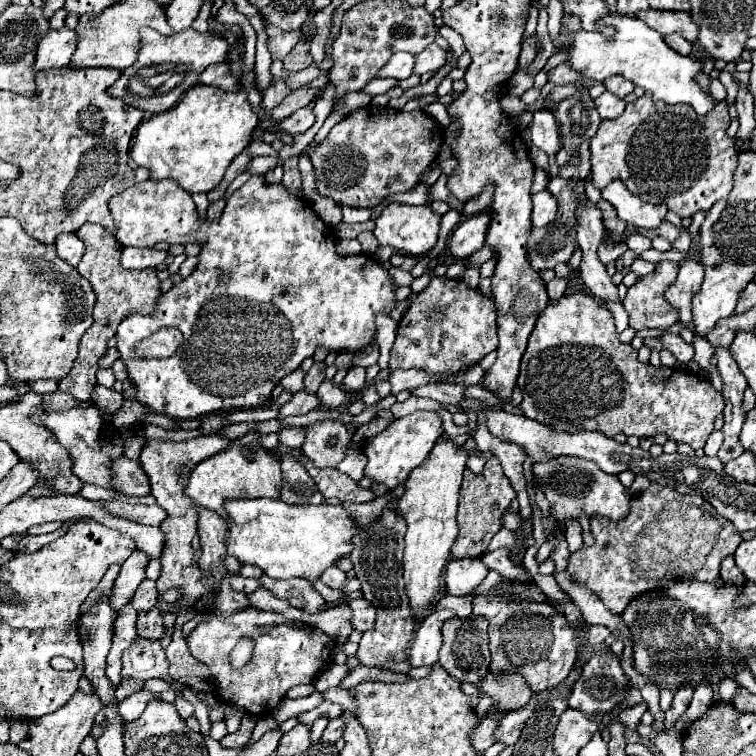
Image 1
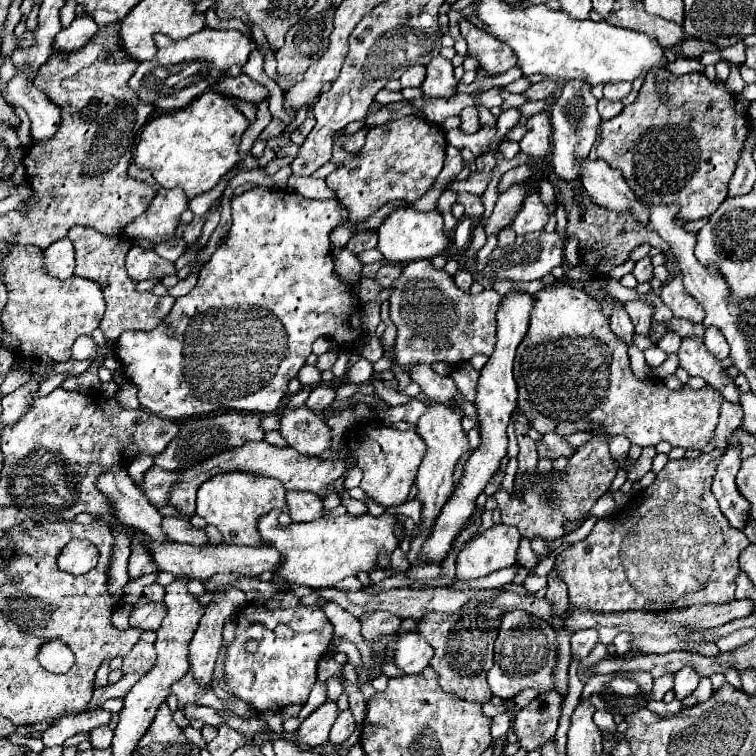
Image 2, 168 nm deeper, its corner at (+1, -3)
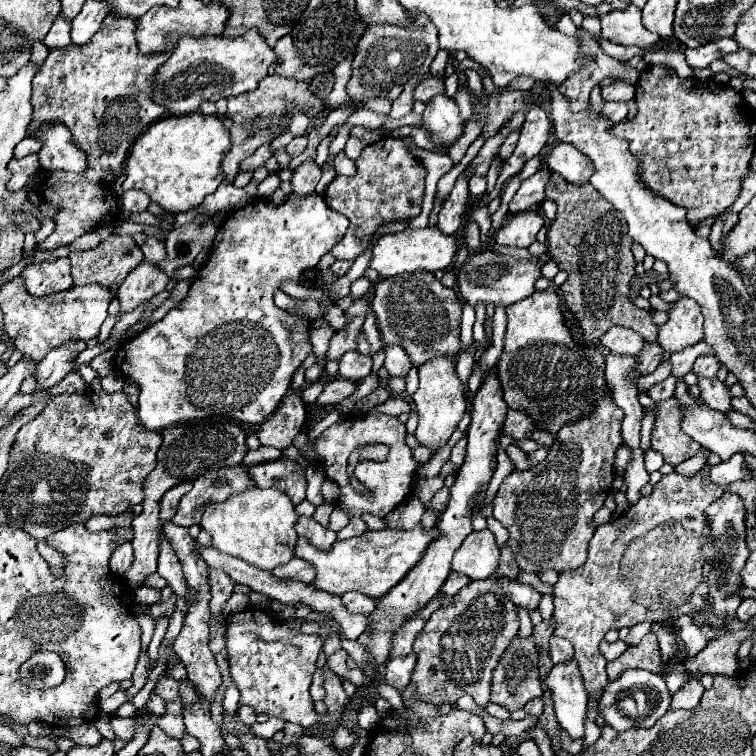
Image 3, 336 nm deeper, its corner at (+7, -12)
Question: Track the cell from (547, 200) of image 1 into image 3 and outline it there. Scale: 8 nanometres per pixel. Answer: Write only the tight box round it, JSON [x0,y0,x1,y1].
[495,210,543,248]

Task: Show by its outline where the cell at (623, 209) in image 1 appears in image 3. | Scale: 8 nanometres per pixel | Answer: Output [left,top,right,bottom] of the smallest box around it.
[547,144,595,184]

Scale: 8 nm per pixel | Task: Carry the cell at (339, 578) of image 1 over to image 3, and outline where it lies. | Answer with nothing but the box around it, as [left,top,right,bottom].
[341,592,375,614]

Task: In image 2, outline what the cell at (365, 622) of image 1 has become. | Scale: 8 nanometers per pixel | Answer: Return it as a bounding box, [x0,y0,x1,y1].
[361,611,401,639]

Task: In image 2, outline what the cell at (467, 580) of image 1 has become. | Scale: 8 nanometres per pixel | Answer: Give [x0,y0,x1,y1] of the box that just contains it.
[457,523,519,581]

